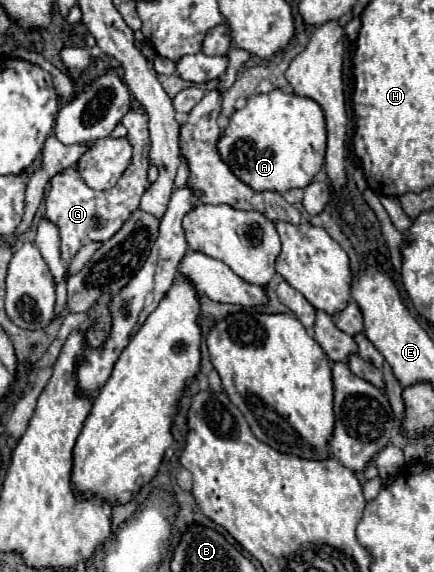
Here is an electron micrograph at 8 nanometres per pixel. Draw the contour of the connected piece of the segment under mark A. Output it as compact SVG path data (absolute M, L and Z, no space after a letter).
M281 89L249 97L243 109L233 111L229 125L217 141L217 151L235 177L253 191L277 193L307 187L323 167L325 147L327 133L321 107L313 99L287 95Z

